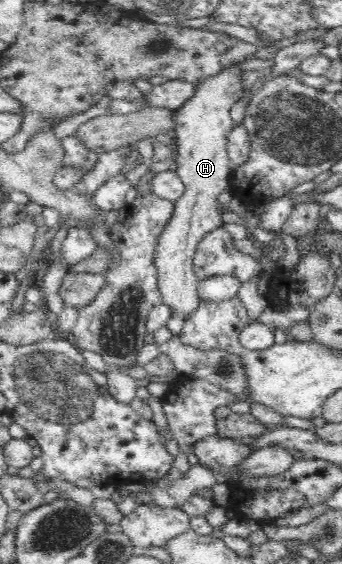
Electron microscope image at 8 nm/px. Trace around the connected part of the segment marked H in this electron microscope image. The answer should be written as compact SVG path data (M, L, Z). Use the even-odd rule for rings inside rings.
M242 62L232 64L223 68L219 74L209 76L205 80L201 80L199 84L195 85L195 89L189 100L186 100L178 109L176 109L175 130L172 136L176 139L178 150L177 169L176 173L181 177L181 181L185 183L185 194L175 201L175 212L173 218L169 220L167 228L163 234L159 236L157 242L157 258L155 258L155 265L157 265L157 274L160 277L158 284L159 292L161 293L161 300L165 301L172 311L181 313L183 320L185 320L190 312L198 305L200 296L198 295L198 282L195 277L192 267L192 260L197 244L200 240L210 232L222 226L222 220L218 210L216 210L217 198L230 186L231 166L229 157L227 155L228 137L234 130L234 121L229 115L231 108L236 102L239 102L247 92L243 86L243 74L247 74L249 70L243 68Z

